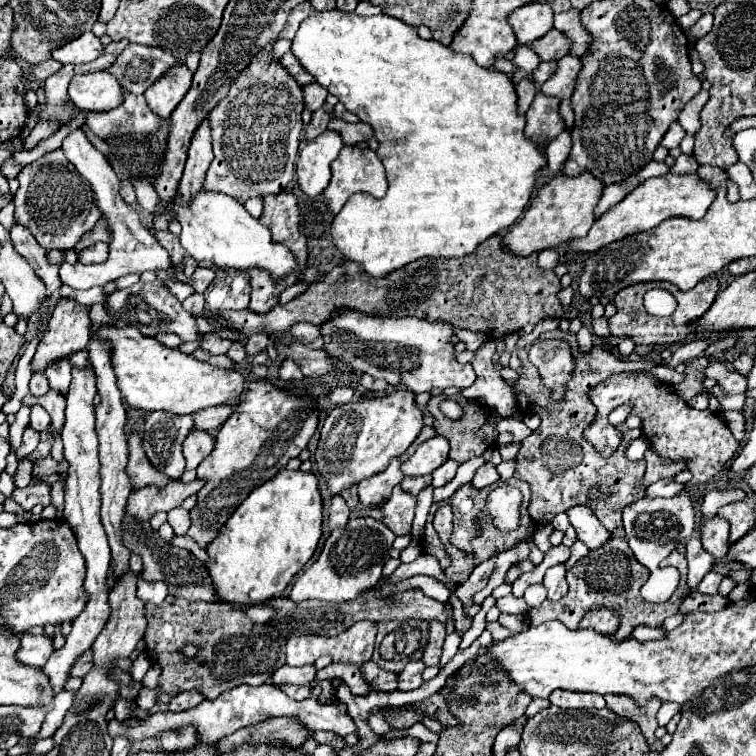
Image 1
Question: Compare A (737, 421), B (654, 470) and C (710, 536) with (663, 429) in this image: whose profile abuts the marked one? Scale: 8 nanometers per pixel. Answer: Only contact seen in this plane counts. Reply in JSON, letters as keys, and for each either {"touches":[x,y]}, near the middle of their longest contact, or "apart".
{"A":{"touches":[730,429]},"B":{"touches":[657,452]},"C":"apart"}

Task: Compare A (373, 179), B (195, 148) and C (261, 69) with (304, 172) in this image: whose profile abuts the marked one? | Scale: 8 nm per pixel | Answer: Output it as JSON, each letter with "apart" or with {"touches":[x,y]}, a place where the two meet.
{"A":{"touches":[330,169]},"B":"apart","C":{"touches":[295,163]}}

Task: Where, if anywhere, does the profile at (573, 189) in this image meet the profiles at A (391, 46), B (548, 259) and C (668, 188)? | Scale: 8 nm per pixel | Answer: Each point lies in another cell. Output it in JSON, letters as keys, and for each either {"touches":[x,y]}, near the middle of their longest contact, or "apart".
{"A":{"touches":[522,213]},"B":{"touches":[545,249]},"C":{"touches":[585,234]}}

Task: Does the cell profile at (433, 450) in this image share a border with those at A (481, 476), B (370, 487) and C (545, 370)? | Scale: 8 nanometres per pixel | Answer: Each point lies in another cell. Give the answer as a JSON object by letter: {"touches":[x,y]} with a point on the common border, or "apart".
{"A":"apart","B":{"touches":[401,469]},"C":"apart"}

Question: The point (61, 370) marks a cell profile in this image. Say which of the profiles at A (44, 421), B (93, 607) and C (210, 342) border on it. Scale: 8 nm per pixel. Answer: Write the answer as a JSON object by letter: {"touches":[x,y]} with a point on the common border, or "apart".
{"A":"apart","B":{"touches":[70,380]},"C":"apart"}

